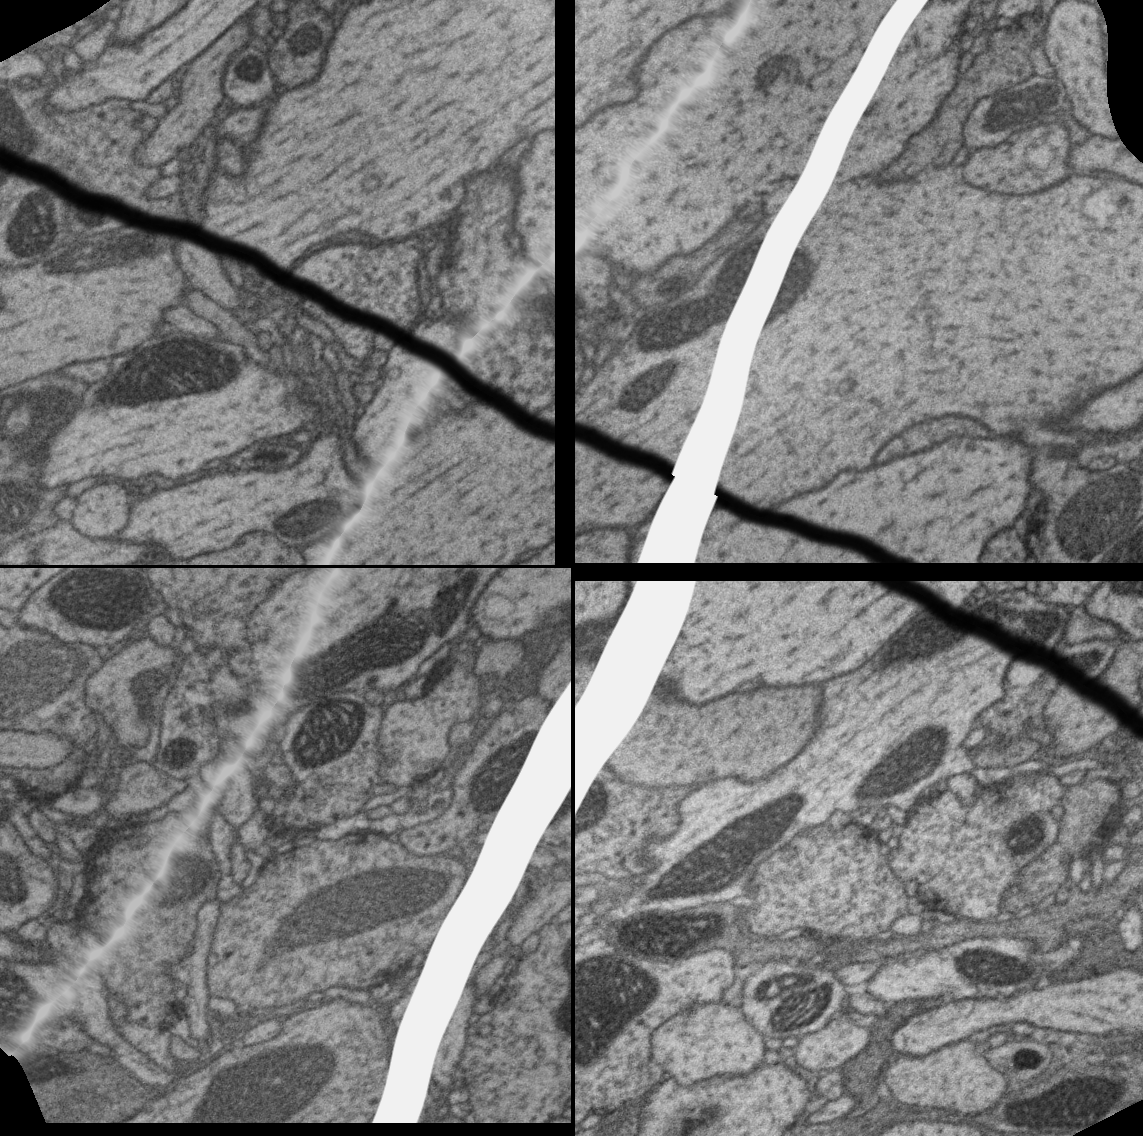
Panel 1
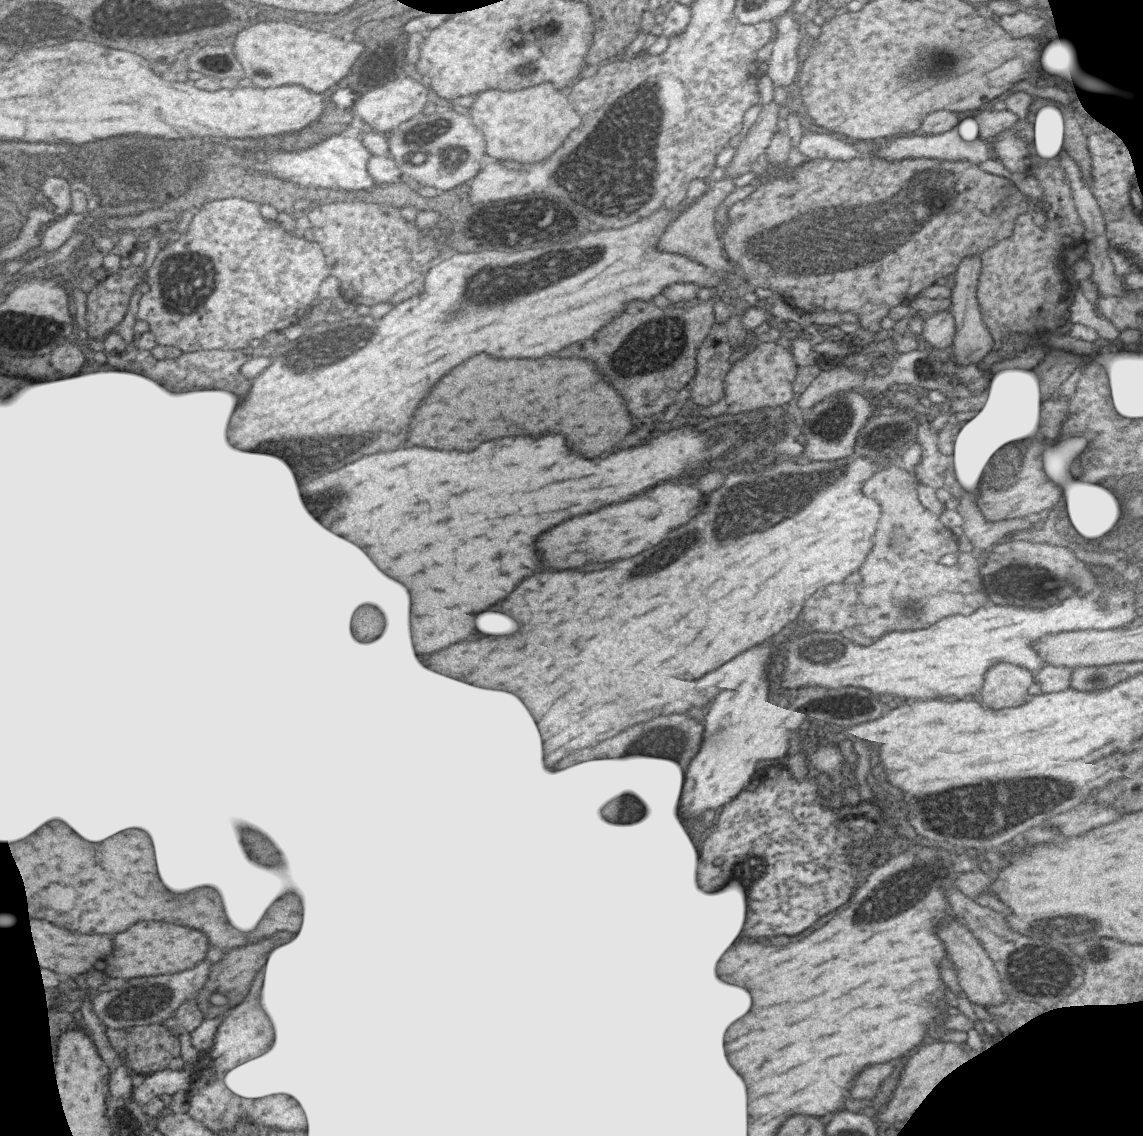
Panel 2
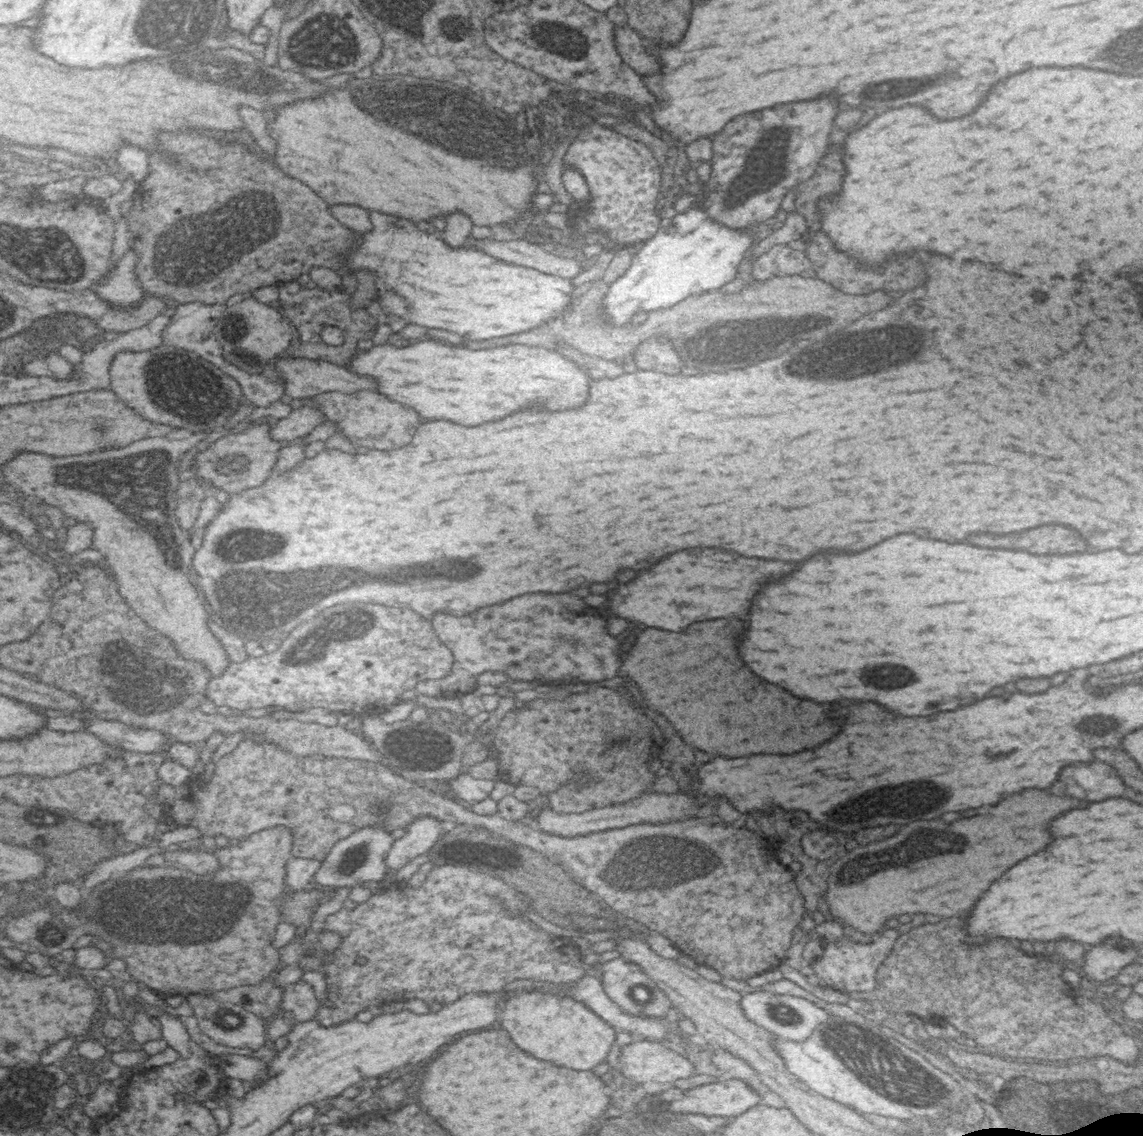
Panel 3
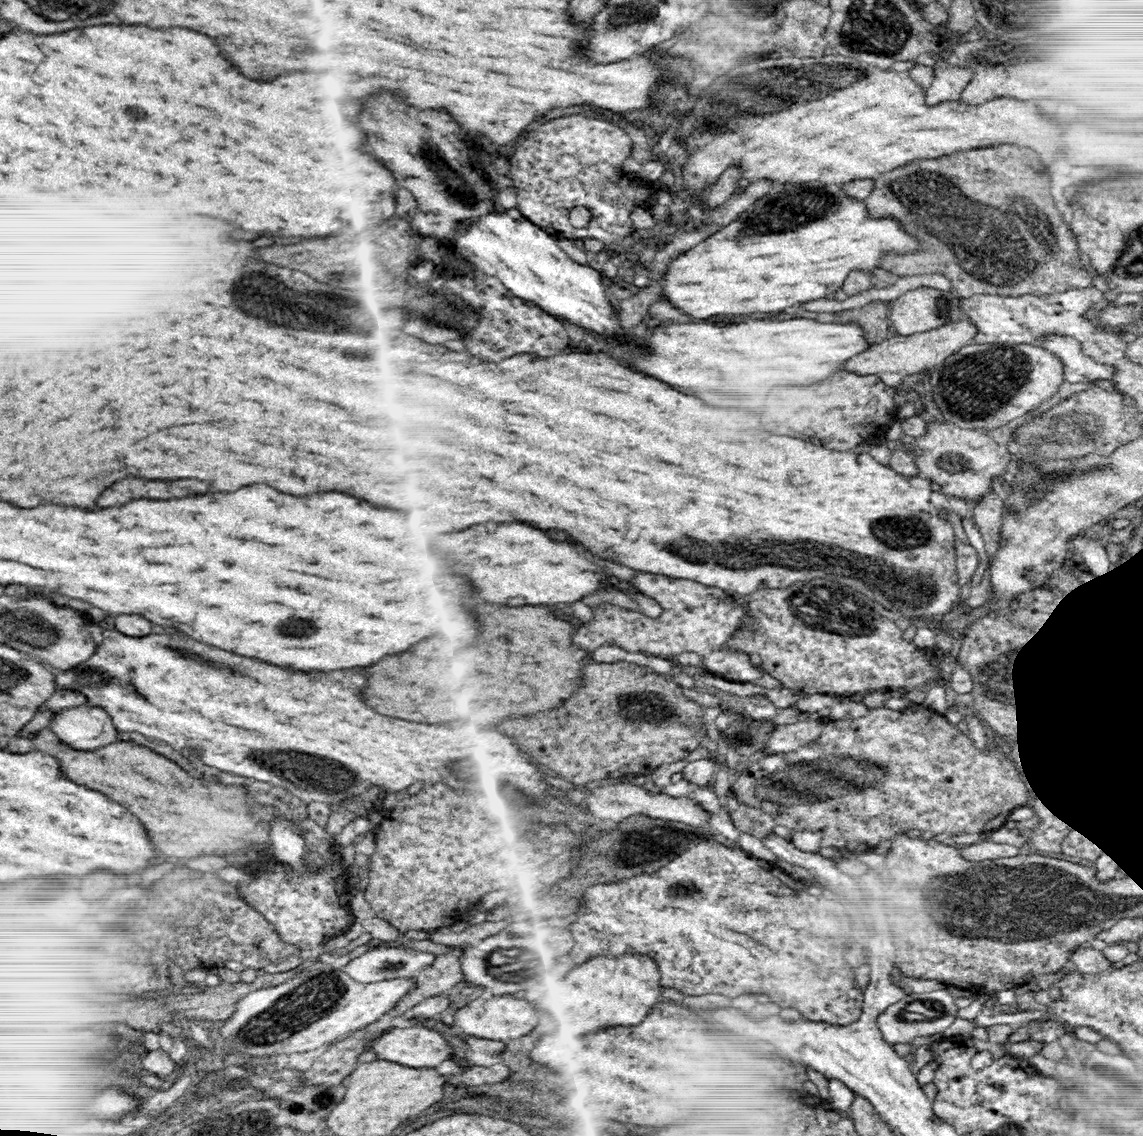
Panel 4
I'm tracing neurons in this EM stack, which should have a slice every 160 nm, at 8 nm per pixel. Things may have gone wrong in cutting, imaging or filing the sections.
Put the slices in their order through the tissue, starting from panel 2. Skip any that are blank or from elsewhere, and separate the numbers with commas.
2, 1, 4, 3

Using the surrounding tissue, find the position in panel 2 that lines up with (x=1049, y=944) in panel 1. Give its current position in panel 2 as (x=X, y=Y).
(x=164, y=169)

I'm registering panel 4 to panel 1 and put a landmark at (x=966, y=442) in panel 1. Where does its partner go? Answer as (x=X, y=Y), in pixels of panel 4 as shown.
(x=131, y=511)

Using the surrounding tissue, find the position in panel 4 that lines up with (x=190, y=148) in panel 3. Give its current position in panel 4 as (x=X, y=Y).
(x=990, y=138)

